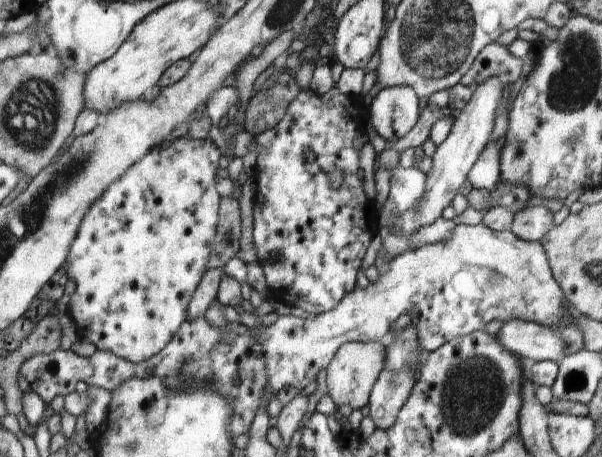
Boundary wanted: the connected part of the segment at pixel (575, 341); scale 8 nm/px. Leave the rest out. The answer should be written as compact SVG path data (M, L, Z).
M459 224L453 234L444 241L426 244L416 249L398 254L391 259L390 269L374 282L364 282L362 286L347 293L344 299L330 311L304 318L294 315L280 316L268 327L262 327L260 335L252 336L252 329L238 322L226 322L223 326L212 325L205 316L187 318L180 324L178 332L167 343L162 352L142 363L132 363L119 358L111 351L97 349L90 357L83 357L61 348L49 354L36 354L21 363L19 373L27 379L30 389L35 391L45 404L58 395L67 396L75 391L75 383L82 380L88 386L104 387L112 393L123 382L132 378L159 377L164 381L168 392L180 394L191 392L203 386L213 386L215 391L231 401L229 433L232 438L244 438L255 421L256 411L277 396L278 391L288 387L303 390L311 381L316 381L318 373L330 367L335 353L348 342L386 341L391 325L399 315L408 312L411 325L415 328L422 348L423 358L454 339L475 331L484 331L490 321L507 322L524 320L536 322L552 328L563 337L565 355L575 354L584 349L584 333L581 327L571 320L566 309L565 295L558 287L551 272L547 252L541 242L519 238L511 230L493 230L484 224L475 226Z

